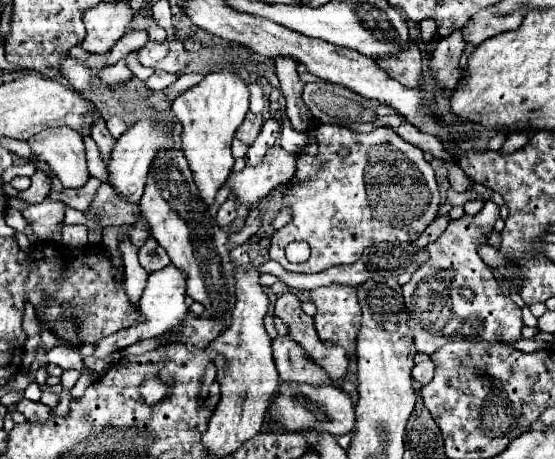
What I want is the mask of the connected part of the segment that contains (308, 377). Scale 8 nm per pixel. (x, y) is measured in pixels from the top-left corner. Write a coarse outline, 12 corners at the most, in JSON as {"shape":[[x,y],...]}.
{"shape":[[288,335],[272,341],[282,381],[342,385],[330,381]]}

